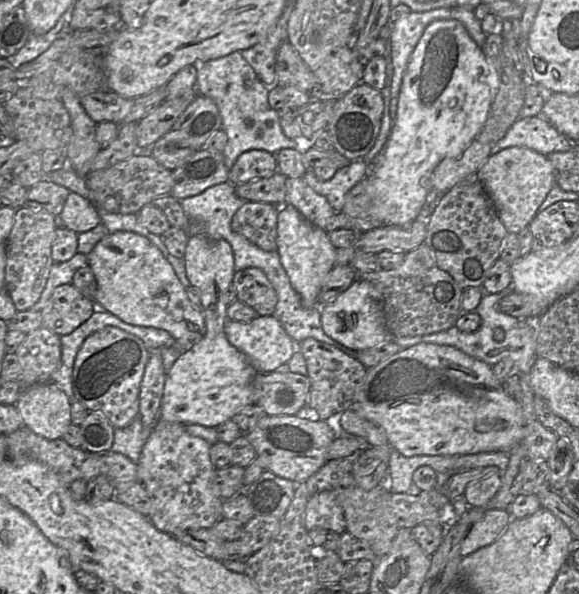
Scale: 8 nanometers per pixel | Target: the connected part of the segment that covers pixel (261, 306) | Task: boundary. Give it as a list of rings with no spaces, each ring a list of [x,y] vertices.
[[[250,267],[235,271],[232,284],[235,286],[237,299],[252,307],[259,316],[273,314],[278,297],[261,269]]]

